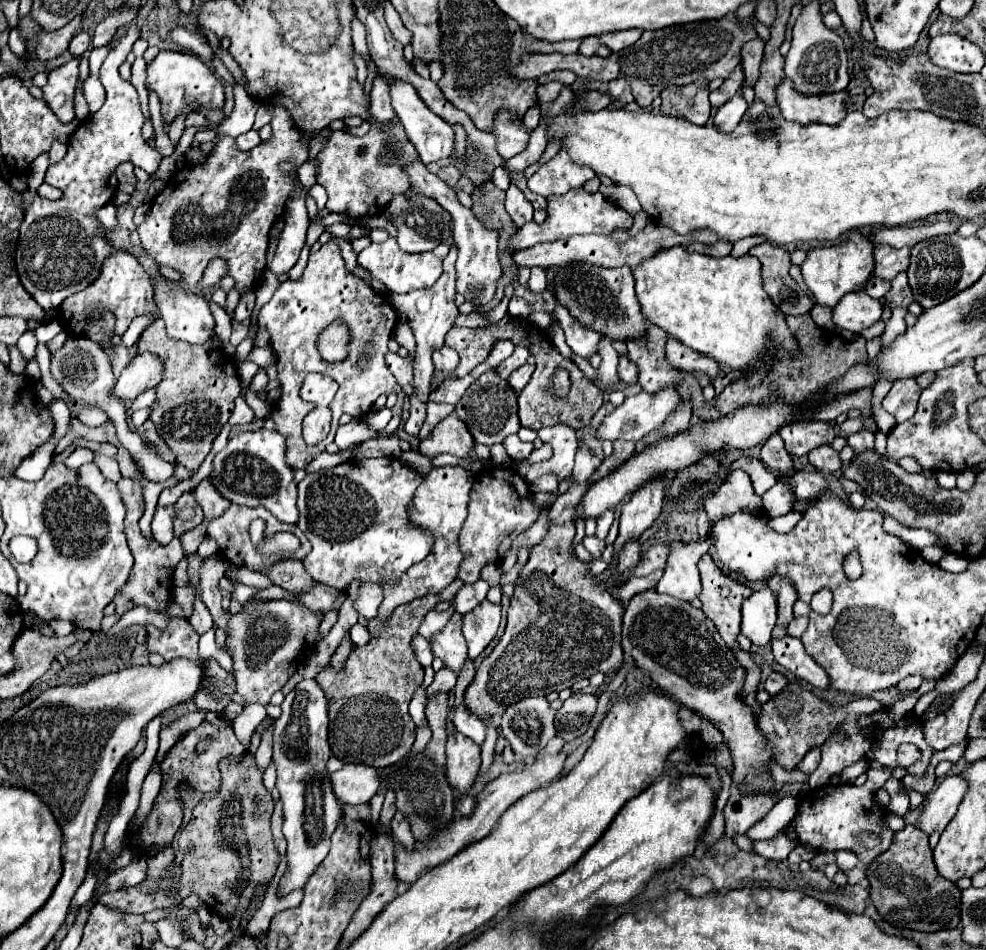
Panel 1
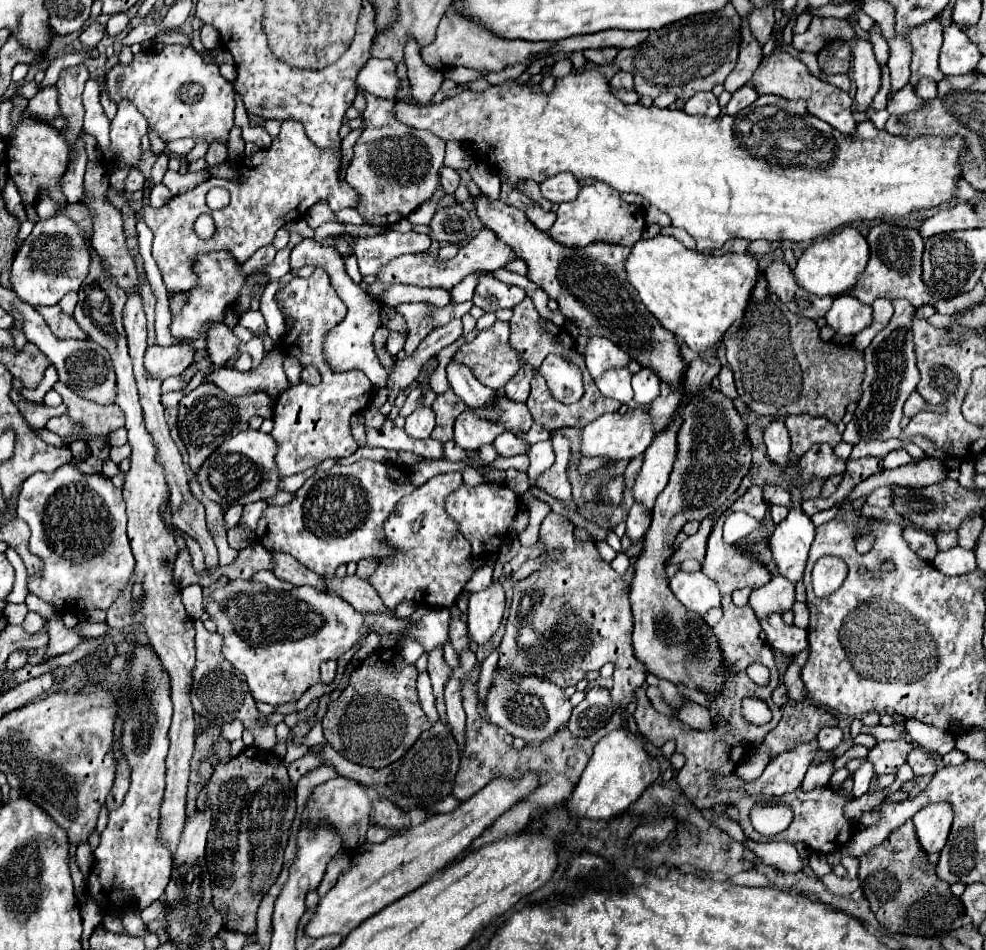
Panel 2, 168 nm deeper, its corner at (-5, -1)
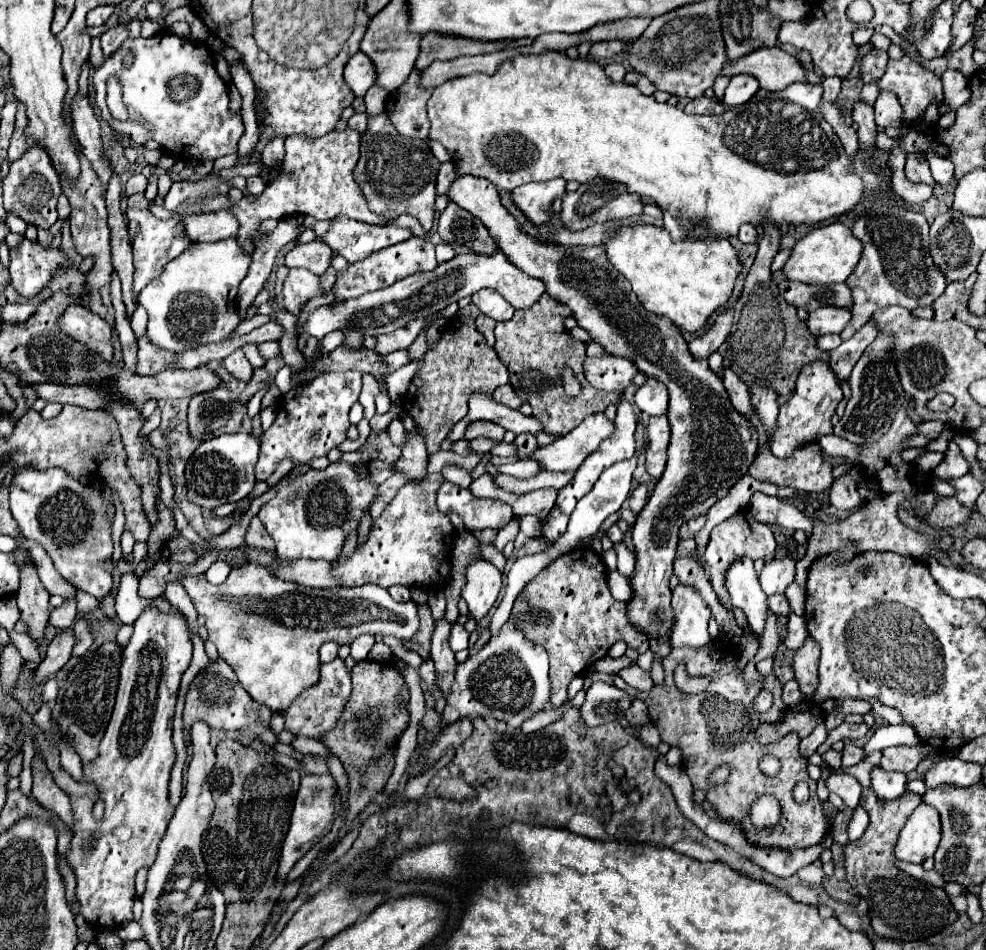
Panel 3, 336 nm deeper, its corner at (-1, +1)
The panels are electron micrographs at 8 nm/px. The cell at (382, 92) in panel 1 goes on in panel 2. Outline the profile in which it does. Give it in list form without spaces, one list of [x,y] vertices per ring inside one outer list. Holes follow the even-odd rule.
[[[586,69],[582,73],[570,73],[562,79],[556,79],[556,89],[554,93],[546,95],[540,91],[540,87],[530,85],[518,85],[514,81],[508,81],[506,85],[498,85],[498,87],[490,87],[486,91],[464,91],[464,95],[454,95],[450,99],[444,99],[438,105],[426,105],[426,107],[418,107],[418,105],[410,105],[404,101],[396,103],[396,119],[402,121],[408,127],[416,127],[416,129],[428,129],[432,131],[436,137],[444,139],[444,141],[470,141],[478,147],[482,147],[482,157],[486,161],[490,161],[490,165],[504,177],[510,179],[510,183],[516,183],[520,179],[532,179],[536,183],[542,183],[544,179],[562,173],[562,171],[570,171],[574,173],[576,179],[586,179],[586,177],[596,177],[598,181],[608,183],[612,189],[616,191],[628,191],[628,193],[638,193],[644,199],[650,201],[650,205],[658,207],[660,211],[664,211],[670,219],[674,227],[682,227],[686,229],[698,243],[698,251],[706,253],[710,249],[720,249],[726,241],[730,239],[768,239],[768,241],[814,241],[822,235],[830,235],[834,229],[852,223],[852,221],[868,221],[868,219],[878,219],[878,217],[906,217],[914,211],[922,211],[922,209],[936,209],[942,203],[950,203],[954,201],[954,191],[958,181],[962,179],[962,155],[964,155],[964,147],[966,141],[960,135],[952,135],[952,137],[942,137],[942,135],[918,135],[914,139],[908,139],[904,135],[890,135],[886,131],[878,131],[874,127],[870,127],[870,121],[862,121],[856,125],[856,131],[852,135],[842,135],[840,131],[836,131],[834,127],[830,127],[828,123],[824,123],[818,117],[812,117],[806,113],[804,103],[792,103],[786,99],[780,99],[778,95],[760,95],[750,107],[746,107],[744,111],[740,111],[740,115],[720,115],[716,119],[710,117],[700,117],[700,115],[688,115],[680,109],[660,109],[660,107],[642,107],[640,103],[634,105],[624,105],[620,99],[616,99],[610,93],[610,87],[606,83],[606,77],[596,71],[596,69]]]

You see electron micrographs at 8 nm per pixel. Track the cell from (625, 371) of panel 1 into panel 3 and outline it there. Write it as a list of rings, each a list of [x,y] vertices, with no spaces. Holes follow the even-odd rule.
[[[648,379],[648,383],[636,391],[634,399],[642,413],[648,413],[652,417],[668,413],[668,391],[656,379]]]

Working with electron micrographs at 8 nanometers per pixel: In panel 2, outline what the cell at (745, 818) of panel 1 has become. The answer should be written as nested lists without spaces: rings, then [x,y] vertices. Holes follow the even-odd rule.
[[[810,741],[796,747],[788,755],[772,759],[758,779],[744,783],[744,791],[748,795],[764,797],[782,797],[796,791],[802,785],[802,779],[806,775],[806,769],[810,767],[816,749],[816,741]]]

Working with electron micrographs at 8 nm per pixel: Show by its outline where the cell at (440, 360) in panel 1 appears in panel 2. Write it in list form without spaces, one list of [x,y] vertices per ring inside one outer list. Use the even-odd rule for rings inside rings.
[[[450,359],[446,365],[446,377],[452,387],[452,391],[468,405],[468,407],[486,407],[494,403],[494,389],[488,389],[478,383],[472,369],[464,363],[456,363],[456,359]]]

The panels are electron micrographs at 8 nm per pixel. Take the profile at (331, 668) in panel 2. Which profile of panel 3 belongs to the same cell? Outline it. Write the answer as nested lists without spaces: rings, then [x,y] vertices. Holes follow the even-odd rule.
[[[326,641],[326,643],[320,647],[320,661],[322,661],[322,663],[332,661],[336,655],[338,655],[338,643],[336,643],[336,641]]]

